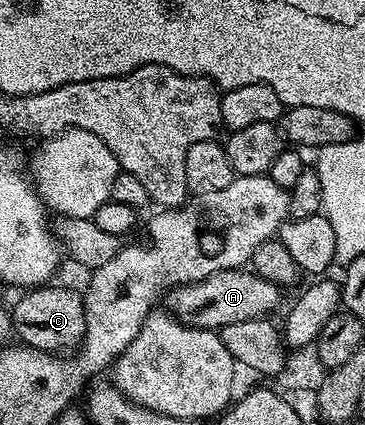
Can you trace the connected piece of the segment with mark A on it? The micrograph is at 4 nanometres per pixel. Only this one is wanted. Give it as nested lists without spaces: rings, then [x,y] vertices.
[[[252,269],[221,271],[195,283],[172,288],[164,296],[164,307],[169,314],[181,323],[187,323],[189,327],[218,331],[224,325],[232,325],[232,321],[248,321],[269,316],[269,311],[277,309],[278,302],[282,299],[281,293],[283,294],[279,284],[273,279],[257,275]]]

